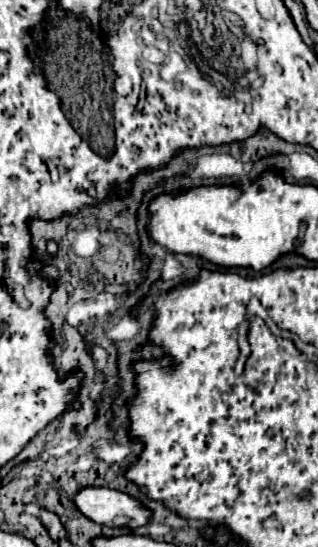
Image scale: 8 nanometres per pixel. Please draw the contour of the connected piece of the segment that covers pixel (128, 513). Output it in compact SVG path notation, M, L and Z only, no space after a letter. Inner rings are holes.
M88 486L76 494L74 502L84 516L110 528L146 526L154 514L140 500L110 488Z

